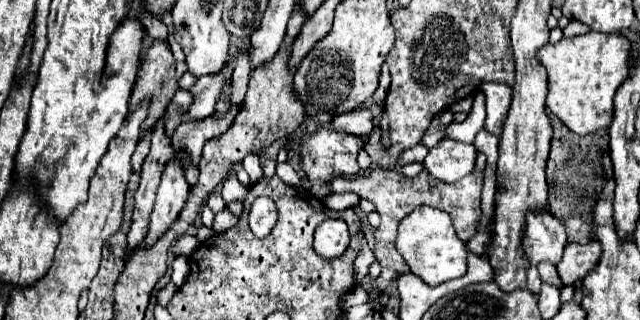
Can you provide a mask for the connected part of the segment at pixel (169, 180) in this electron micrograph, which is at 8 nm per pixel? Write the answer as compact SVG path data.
M177 161L167 163L163 177L161 177L161 185L157 189L157 201L151 213L149 233L141 249L147 249L147 245L153 245L171 227L175 217L179 217L187 201L187 195L189 195L189 185L185 181L183 169L179 169Z

